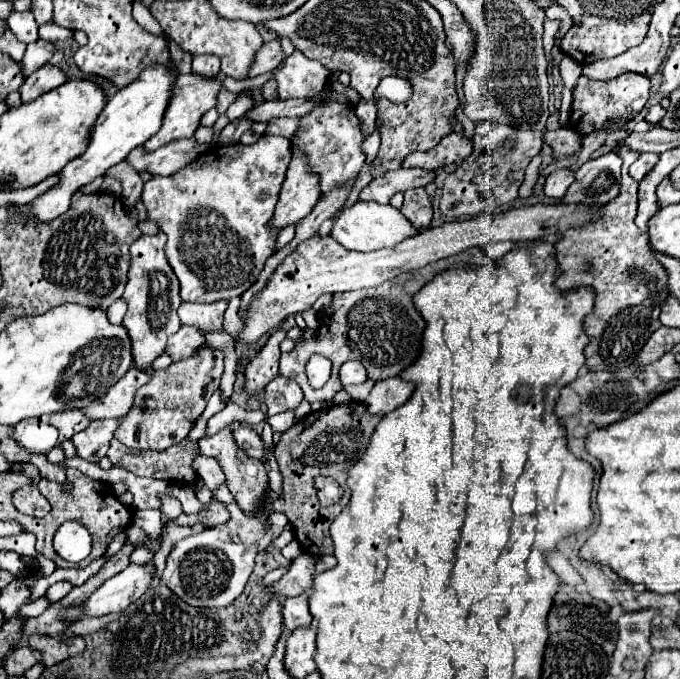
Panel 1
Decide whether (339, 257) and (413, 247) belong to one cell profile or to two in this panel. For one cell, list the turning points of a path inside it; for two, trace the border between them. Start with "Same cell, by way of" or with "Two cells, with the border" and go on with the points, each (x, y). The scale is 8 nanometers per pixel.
Same cell, by way of (339, 258)

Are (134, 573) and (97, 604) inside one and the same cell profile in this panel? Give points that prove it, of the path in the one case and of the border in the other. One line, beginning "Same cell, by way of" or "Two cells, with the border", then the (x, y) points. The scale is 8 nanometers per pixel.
Same cell, by way of (111, 599)

